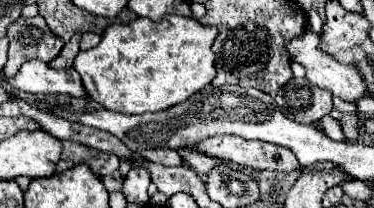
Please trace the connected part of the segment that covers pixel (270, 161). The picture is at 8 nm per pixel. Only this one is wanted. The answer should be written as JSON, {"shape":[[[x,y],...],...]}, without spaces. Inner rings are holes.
{"shape":[[[212,136],[202,140],[196,148],[208,156],[230,160],[240,166],[250,166],[254,170],[290,174],[302,168],[290,148],[260,140],[244,140],[238,136]]]}

